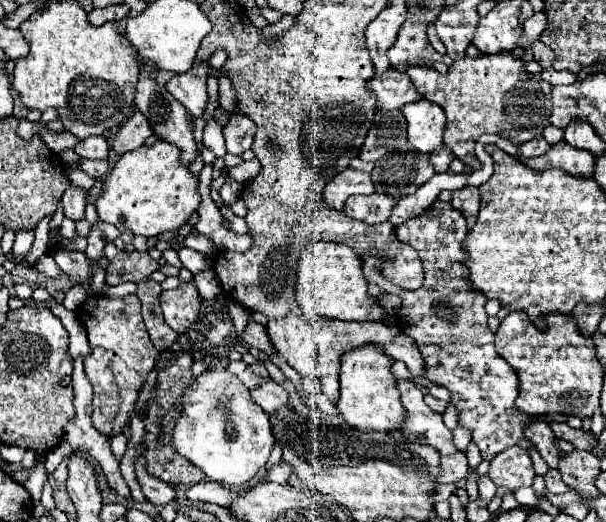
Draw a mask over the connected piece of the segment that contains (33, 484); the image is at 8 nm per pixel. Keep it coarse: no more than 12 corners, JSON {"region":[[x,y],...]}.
{"region":[[43,464],[35,468],[25,484],[35,502],[41,498],[47,474]]}

